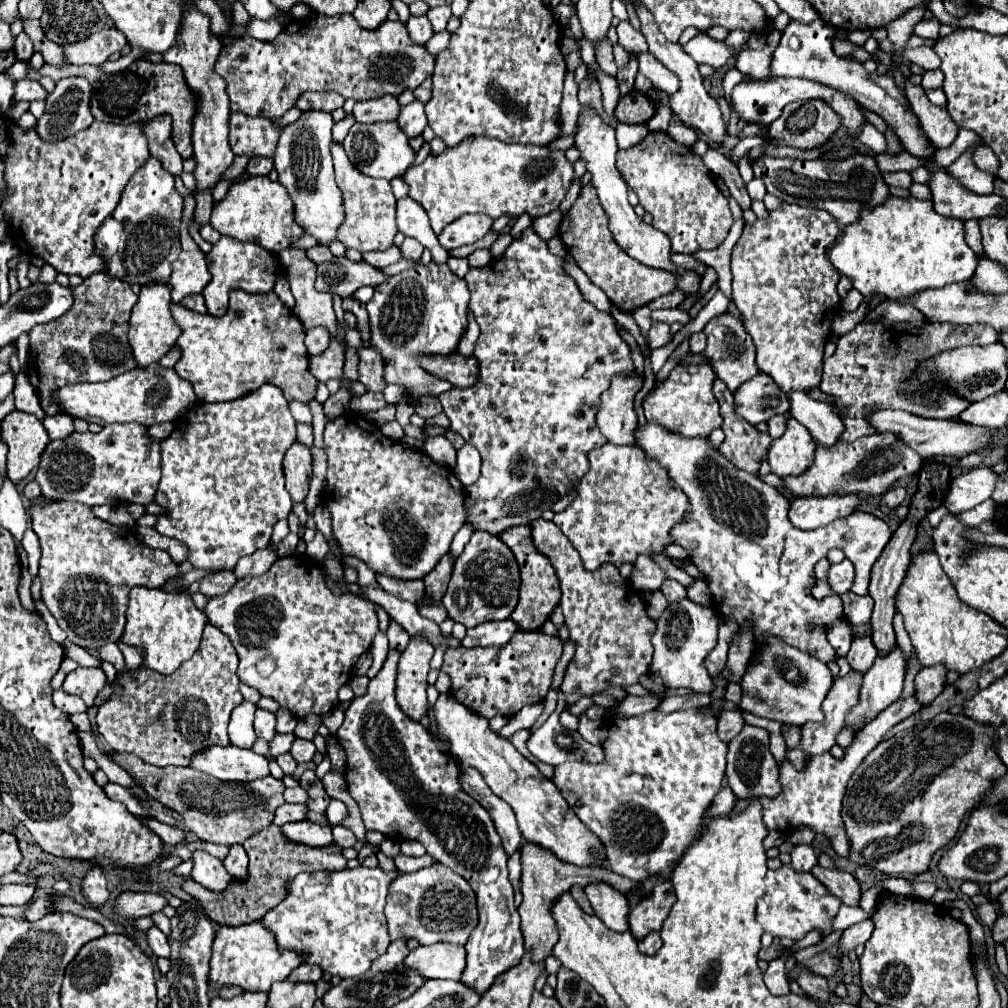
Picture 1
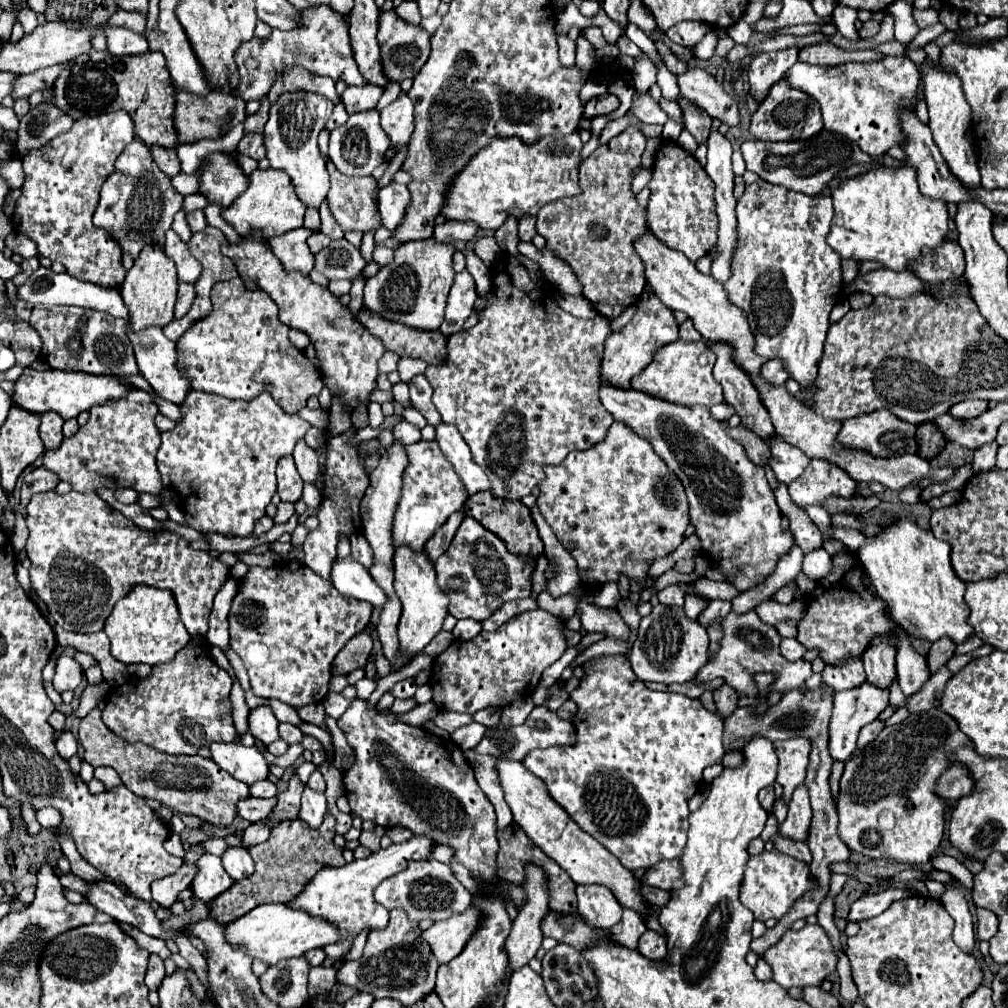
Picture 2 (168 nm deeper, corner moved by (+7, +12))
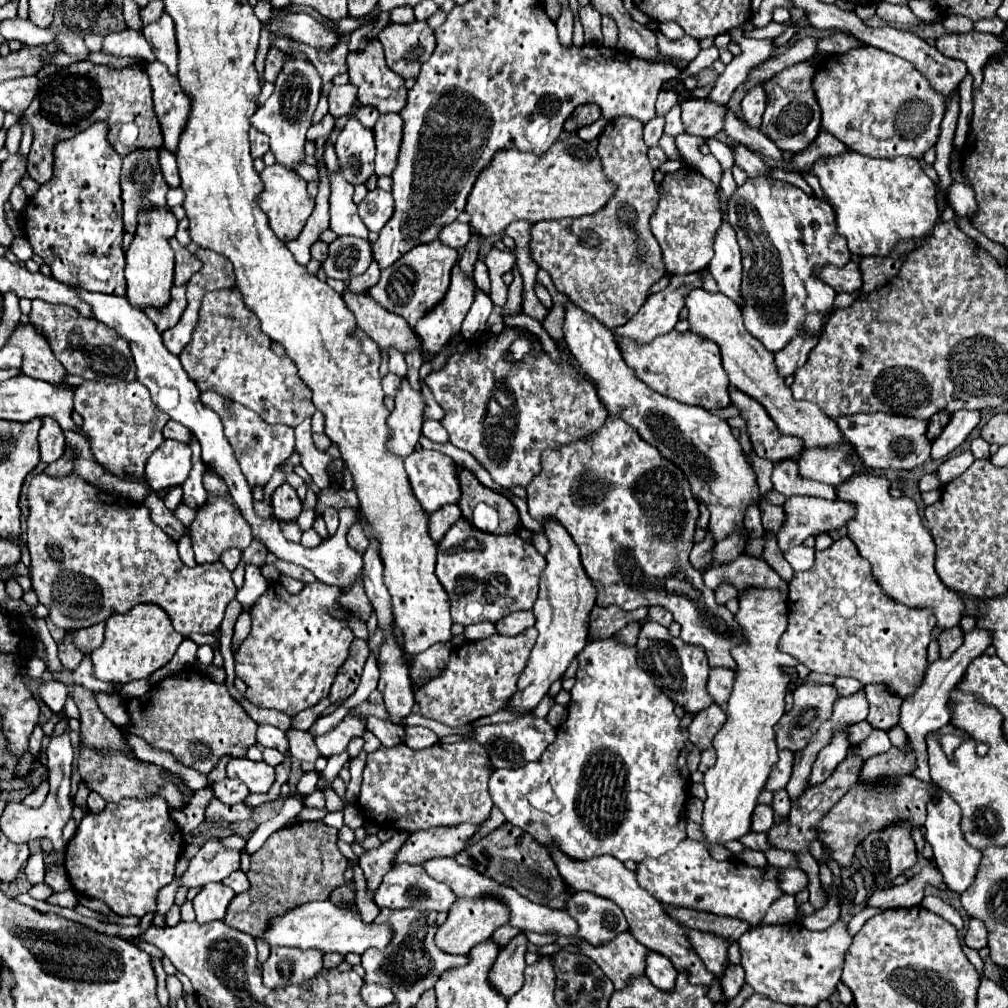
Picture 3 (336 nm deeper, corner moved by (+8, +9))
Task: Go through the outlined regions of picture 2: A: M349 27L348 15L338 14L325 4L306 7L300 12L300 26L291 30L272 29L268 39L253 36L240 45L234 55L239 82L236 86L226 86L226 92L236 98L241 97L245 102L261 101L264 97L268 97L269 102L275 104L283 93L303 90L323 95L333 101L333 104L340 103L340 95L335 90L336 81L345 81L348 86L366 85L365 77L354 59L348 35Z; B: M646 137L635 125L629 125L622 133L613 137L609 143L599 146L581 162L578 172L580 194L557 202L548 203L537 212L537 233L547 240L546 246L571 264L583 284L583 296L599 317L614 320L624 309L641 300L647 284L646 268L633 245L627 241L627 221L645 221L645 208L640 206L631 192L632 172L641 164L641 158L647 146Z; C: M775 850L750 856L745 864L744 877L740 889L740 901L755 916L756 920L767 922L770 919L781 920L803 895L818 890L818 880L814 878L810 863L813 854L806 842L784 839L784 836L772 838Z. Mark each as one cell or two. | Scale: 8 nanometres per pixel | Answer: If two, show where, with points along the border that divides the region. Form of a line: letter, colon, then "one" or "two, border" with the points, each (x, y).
A: two, border (335, 81), (329, 76), (295, 65), (284, 70), (274, 81), (268, 90), (268, 96)
B: one
C: two, border (775, 850), (789, 854), (808, 865)

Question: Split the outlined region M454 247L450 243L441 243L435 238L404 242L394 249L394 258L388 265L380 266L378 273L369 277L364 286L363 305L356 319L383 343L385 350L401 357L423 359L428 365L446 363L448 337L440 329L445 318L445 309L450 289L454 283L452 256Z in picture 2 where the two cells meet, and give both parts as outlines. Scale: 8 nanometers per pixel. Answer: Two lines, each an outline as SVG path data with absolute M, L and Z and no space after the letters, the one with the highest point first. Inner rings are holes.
M435 238L404 242L398 249L394 249L394 258L388 265L380 266L378 273L369 277L364 286L364 309L380 315L389 322L406 325L421 331L436 331L440 329L445 318L445 309L450 289L454 283L452 256L454 247L450 243L441 243Z
M361 308L356 319L383 343L385 350L401 357L423 359L428 365L446 363L448 337L441 331L421 331L389 322Z

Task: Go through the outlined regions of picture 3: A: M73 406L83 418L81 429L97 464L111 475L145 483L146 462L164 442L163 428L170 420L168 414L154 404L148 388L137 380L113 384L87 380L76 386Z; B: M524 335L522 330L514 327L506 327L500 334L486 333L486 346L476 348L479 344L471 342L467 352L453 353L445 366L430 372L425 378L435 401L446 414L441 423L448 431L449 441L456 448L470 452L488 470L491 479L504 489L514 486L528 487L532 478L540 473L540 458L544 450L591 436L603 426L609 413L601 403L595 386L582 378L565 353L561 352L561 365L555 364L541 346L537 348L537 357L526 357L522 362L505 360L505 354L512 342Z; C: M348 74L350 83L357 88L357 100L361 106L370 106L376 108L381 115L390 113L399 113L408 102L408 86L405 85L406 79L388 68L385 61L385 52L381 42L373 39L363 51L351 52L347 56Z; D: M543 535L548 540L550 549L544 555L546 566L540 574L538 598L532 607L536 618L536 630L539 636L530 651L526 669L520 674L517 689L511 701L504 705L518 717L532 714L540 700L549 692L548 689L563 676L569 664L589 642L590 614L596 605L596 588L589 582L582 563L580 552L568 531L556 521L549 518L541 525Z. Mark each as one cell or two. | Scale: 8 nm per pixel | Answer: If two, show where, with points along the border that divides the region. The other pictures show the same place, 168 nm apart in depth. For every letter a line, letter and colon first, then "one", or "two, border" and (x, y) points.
A: one
B: one
C: one
D: one

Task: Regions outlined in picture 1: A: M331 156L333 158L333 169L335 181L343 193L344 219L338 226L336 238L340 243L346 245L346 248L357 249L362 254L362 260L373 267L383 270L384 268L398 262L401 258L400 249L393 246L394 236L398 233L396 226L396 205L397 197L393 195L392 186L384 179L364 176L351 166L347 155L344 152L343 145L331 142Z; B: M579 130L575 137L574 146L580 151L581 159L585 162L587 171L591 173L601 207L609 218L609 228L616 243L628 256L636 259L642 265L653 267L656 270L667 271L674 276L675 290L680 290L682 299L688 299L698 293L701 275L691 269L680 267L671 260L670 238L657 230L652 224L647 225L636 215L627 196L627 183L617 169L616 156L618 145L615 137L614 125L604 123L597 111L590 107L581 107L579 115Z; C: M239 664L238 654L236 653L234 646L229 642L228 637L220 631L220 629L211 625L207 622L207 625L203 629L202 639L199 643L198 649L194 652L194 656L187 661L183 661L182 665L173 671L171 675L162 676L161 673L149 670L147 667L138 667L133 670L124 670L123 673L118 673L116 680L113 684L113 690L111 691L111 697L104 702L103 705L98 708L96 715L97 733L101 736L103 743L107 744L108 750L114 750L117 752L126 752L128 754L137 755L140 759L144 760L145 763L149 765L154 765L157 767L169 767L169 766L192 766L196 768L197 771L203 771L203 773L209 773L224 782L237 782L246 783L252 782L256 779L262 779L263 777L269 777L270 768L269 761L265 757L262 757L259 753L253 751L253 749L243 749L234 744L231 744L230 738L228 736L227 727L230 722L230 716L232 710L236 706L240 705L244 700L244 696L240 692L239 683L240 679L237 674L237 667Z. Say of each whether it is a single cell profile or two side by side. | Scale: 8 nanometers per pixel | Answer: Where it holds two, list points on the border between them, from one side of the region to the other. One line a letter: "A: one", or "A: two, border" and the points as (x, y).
A: two, border (393, 246), (384, 250), (368, 250), (361, 253)
B: one
C: two, border (231, 744), (226, 746), (212, 745), (206, 750), (200, 751), (191, 759), (190, 765)

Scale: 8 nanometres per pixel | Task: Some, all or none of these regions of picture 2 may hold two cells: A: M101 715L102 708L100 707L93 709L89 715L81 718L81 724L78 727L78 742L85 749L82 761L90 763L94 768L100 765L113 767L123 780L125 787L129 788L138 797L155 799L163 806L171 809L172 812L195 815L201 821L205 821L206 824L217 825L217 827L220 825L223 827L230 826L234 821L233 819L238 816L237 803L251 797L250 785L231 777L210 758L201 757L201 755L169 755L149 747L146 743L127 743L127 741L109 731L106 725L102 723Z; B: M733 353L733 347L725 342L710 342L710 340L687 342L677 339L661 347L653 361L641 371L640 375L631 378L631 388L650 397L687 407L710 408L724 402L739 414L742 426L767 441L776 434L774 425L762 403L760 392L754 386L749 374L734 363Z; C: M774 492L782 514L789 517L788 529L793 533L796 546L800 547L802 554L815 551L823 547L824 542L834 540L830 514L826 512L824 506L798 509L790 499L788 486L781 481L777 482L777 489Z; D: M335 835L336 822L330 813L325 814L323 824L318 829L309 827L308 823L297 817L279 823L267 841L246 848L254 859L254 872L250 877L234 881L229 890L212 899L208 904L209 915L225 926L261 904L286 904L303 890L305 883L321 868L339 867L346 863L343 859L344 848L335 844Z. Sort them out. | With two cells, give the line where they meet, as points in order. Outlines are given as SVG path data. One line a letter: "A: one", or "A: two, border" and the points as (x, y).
A: one
B: two, border (706, 340), (706, 345), (715, 356), (711, 373), (722, 389), (724, 401)
C: two, border (806, 510), (806, 514), (821, 531), (824, 541)
D: one

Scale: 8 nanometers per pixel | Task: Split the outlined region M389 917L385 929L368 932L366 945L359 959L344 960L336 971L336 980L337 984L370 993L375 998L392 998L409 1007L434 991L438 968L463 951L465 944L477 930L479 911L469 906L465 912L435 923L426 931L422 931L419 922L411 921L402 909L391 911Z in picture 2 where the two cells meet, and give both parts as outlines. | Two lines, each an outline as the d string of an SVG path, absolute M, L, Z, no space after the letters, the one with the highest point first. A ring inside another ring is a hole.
M469 906L465 912L453 915L422 931L420 940L429 944L435 960L439 965L444 965L463 951L465 944L477 930L479 919L477 908Z
M402 909L391 911L389 917L385 929L368 932L359 959L344 960L336 971L336 980L337 984L370 993L375 998L392 998L409 1007L434 991L440 965L433 957L429 944L420 940L422 929L419 922L411 921Z

